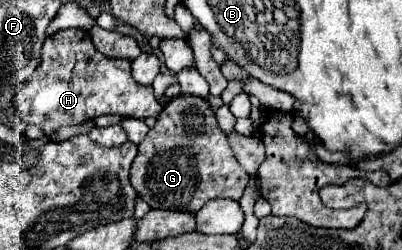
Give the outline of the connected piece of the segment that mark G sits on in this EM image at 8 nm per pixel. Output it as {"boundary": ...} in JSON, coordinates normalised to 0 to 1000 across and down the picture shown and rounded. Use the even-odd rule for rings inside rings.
{"boundary":[[[463,376],[428,392],[408,424],[408,440],[388,480],[388,504],[343,576],[343,616],[323,672],[323,736],[338,752],[353,800],[373,816],[373,832],[458,840],[458,848],[493,848],[527,792],[597,800],[617,736],[617,712],[622,712],[617,688],[602,680],[597,648],[587,648],[587,624],[577,616],[577,592],[567,584],[562,536],[542,512],[522,416],[498,384],[463,384]]]}

